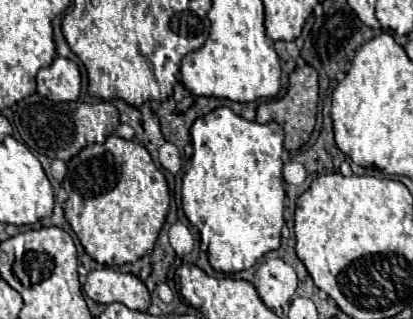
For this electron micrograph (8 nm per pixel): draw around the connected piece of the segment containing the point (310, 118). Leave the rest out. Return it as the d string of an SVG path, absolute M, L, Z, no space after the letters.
M311 65L299 67L289 75L289 89L287 95L275 101L265 101L257 107L257 121L269 123L275 121L285 131L285 149L293 151L299 149L307 139L311 137L311 131L315 127L315 115L317 115L317 101L319 101L319 85L317 85L317 71Z

